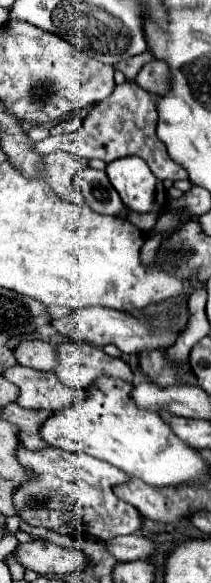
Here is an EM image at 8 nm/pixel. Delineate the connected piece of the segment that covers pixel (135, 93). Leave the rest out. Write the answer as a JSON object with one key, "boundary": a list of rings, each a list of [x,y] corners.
{"boundary":[[[125,82],[115,88],[111,98],[105,102],[95,104],[89,114],[87,114],[87,126],[83,126],[79,132],[75,132],[75,144],[71,146],[71,134],[59,134],[59,136],[47,136],[41,142],[33,142],[33,150],[37,154],[51,154],[55,150],[65,150],[73,152],[83,158],[99,158],[103,162],[111,162],[123,156],[139,156],[143,158],[151,172],[159,180],[185,180],[189,174],[187,170],[173,162],[167,156],[165,144],[155,136],[155,126],[157,126],[157,108],[155,108],[155,94],[139,88],[135,82]]]}

